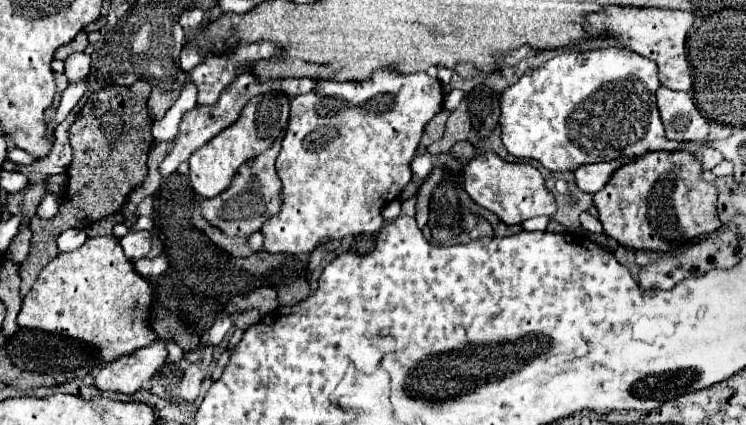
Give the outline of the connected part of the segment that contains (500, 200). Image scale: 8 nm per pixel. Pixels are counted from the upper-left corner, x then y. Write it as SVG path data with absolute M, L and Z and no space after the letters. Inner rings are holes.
M482 152L464 168L464 190L482 208L494 212L504 224L522 224L534 216L554 216L556 200L544 186L542 174L526 162L506 162L494 152Z

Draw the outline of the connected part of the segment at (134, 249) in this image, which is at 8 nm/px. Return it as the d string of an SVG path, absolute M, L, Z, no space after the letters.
M130 232L124 238L120 238L120 246L124 248L124 254L130 260L142 258L148 254L152 246L152 234L150 232Z

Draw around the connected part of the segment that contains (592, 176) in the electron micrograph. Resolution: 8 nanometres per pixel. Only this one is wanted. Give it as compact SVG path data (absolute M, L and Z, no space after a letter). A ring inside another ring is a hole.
M622 158L620 162L584 164L574 170L574 182L582 192L594 194L596 190L600 190L604 186L604 182L608 180L608 174L612 174L612 170L616 170L616 166L622 166L624 162L628 162L628 158Z

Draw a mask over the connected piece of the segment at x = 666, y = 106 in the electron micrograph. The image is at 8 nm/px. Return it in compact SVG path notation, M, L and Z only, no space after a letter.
M664 86L656 90L656 106L666 128L668 140L704 142L708 136L708 120L700 114L688 92L674 92Z

